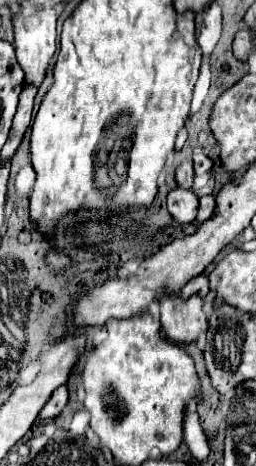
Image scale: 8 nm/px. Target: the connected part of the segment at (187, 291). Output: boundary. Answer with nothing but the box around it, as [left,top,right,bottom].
[181,273,209,299]

